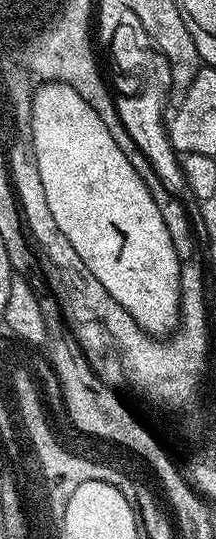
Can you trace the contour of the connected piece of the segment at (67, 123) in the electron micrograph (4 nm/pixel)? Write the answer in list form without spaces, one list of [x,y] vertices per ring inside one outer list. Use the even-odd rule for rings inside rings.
[[[47,82],[39,85],[37,89],[39,90],[32,94],[33,106],[28,123],[30,138],[34,147],[34,162],[40,172],[40,184],[44,188],[44,200],[48,204],[48,212],[52,216],[52,220],[56,220],[60,232],[64,232],[64,236],[68,236],[68,244],[72,244],[72,248],[78,253],[80,260],[87,266],[88,272],[92,272],[92,276],[96,276],[96,280],[100,280],[100,284],[104,284],[108,296],[112,296],[112,300],[116,300],[116,304],[120,304],[120,308],[124,308],[124,312],[128,312],[128,316],[132,316],[132,320],[136,320],[136,324],[140,324],[142,330],[149,331],[151,335],[155,336],[176,331],[179,327],[179,314],[182,304],[183,261],[178,257],[176,248],[173,247],[172,236],[169,234],[168,228],[165,227],[164,218],[160,214],[156,200],[152,198],[152,192],[146,187],[141,176],[137,174],[136,168],[132,168],[127,157],[120,152],[119,145],[116,144],[115,140],[112,140],[111,133],[108,132],[107,126],[97,116],[95,109],[82,96],[77,94],[75,88],[67,90],[67,83]]]

